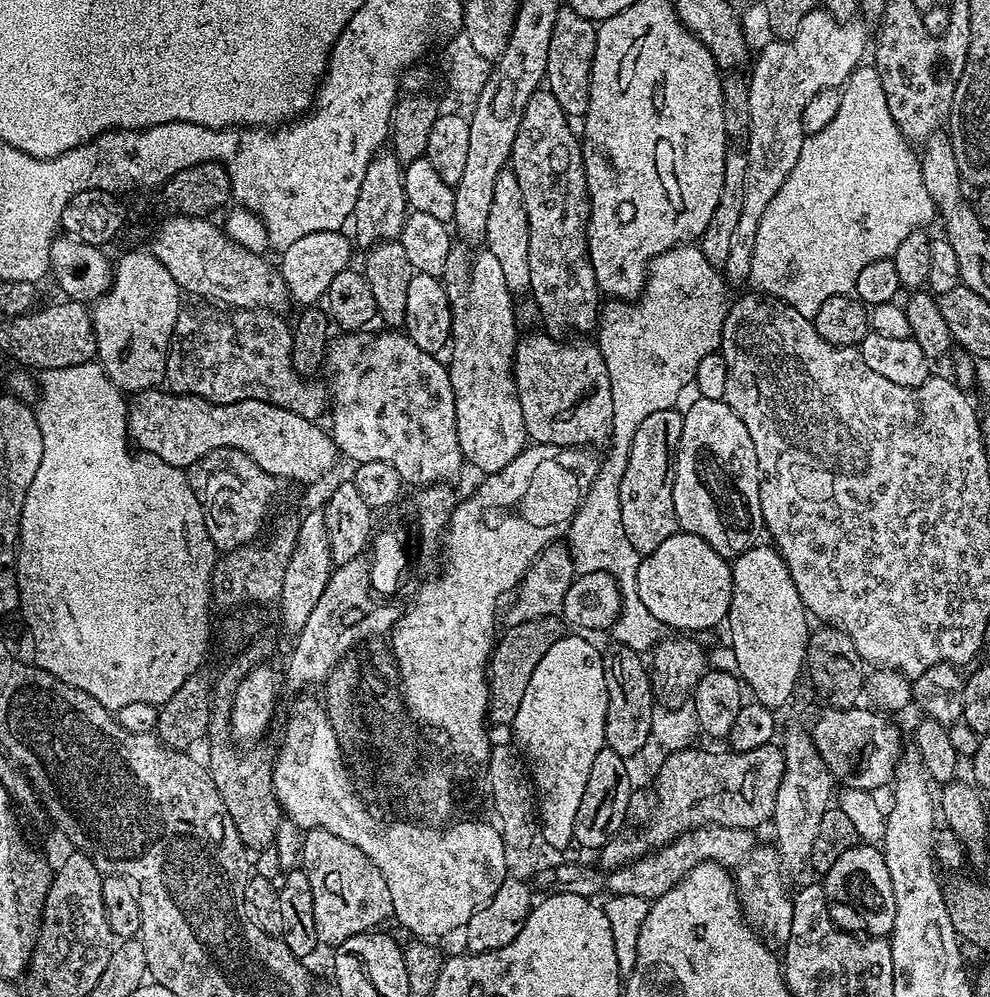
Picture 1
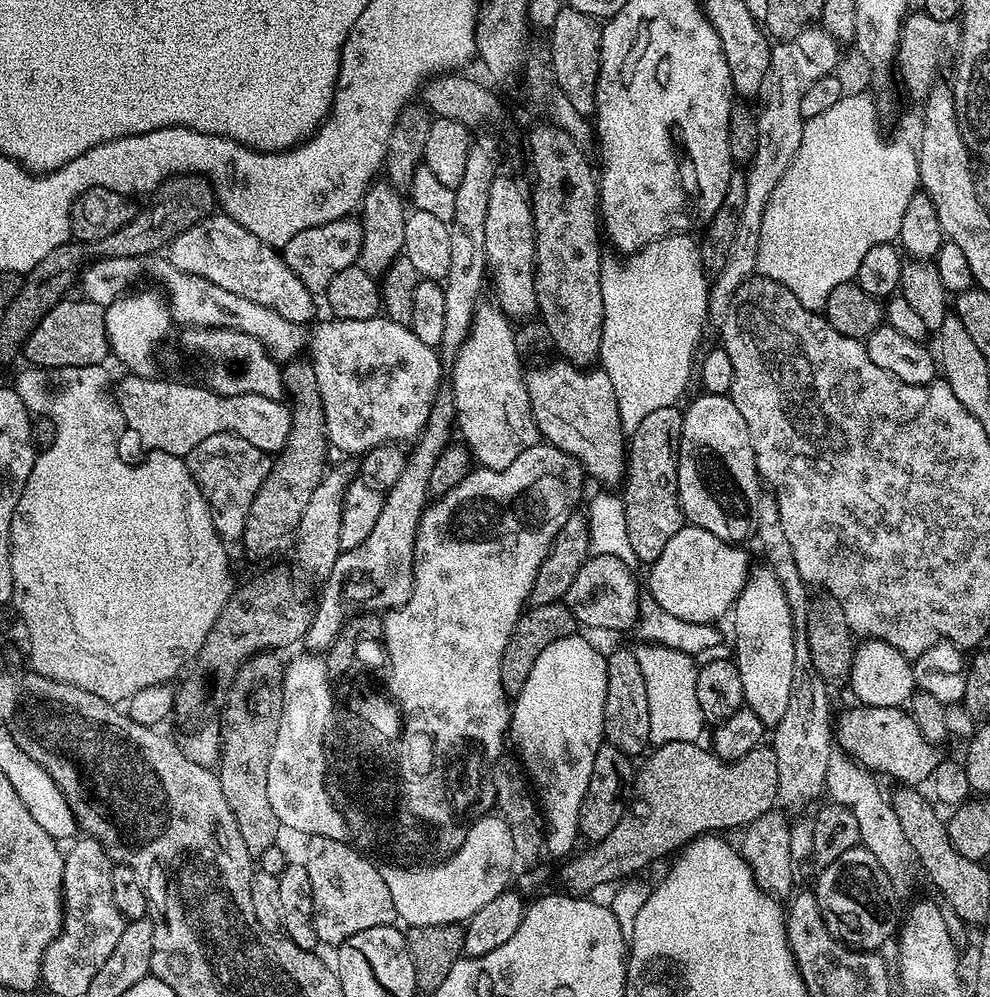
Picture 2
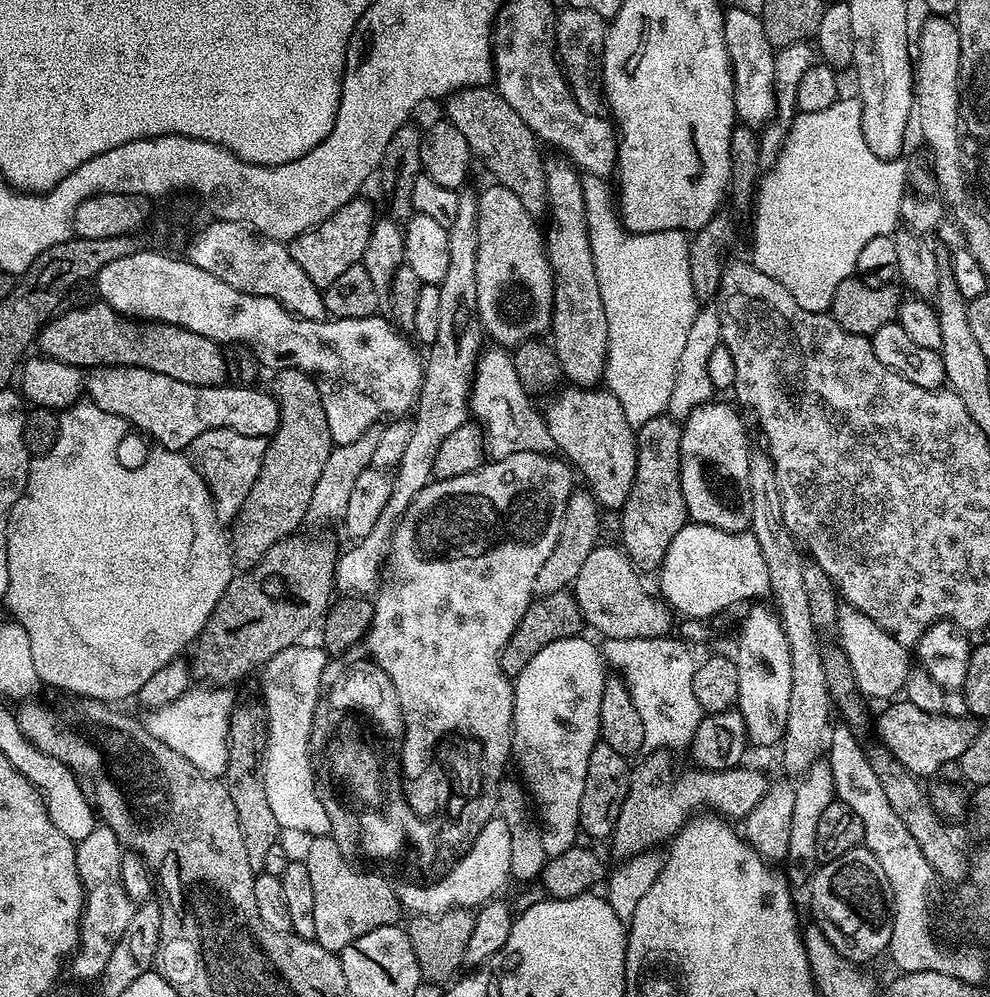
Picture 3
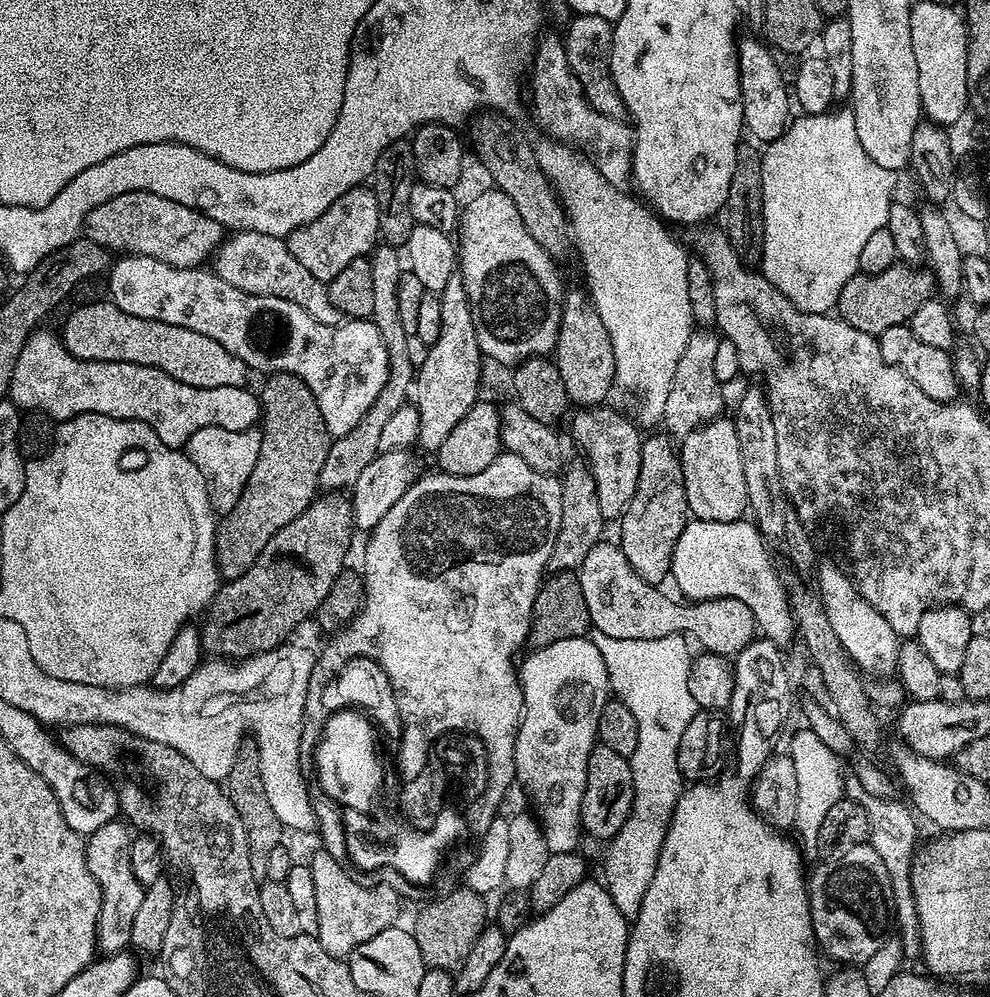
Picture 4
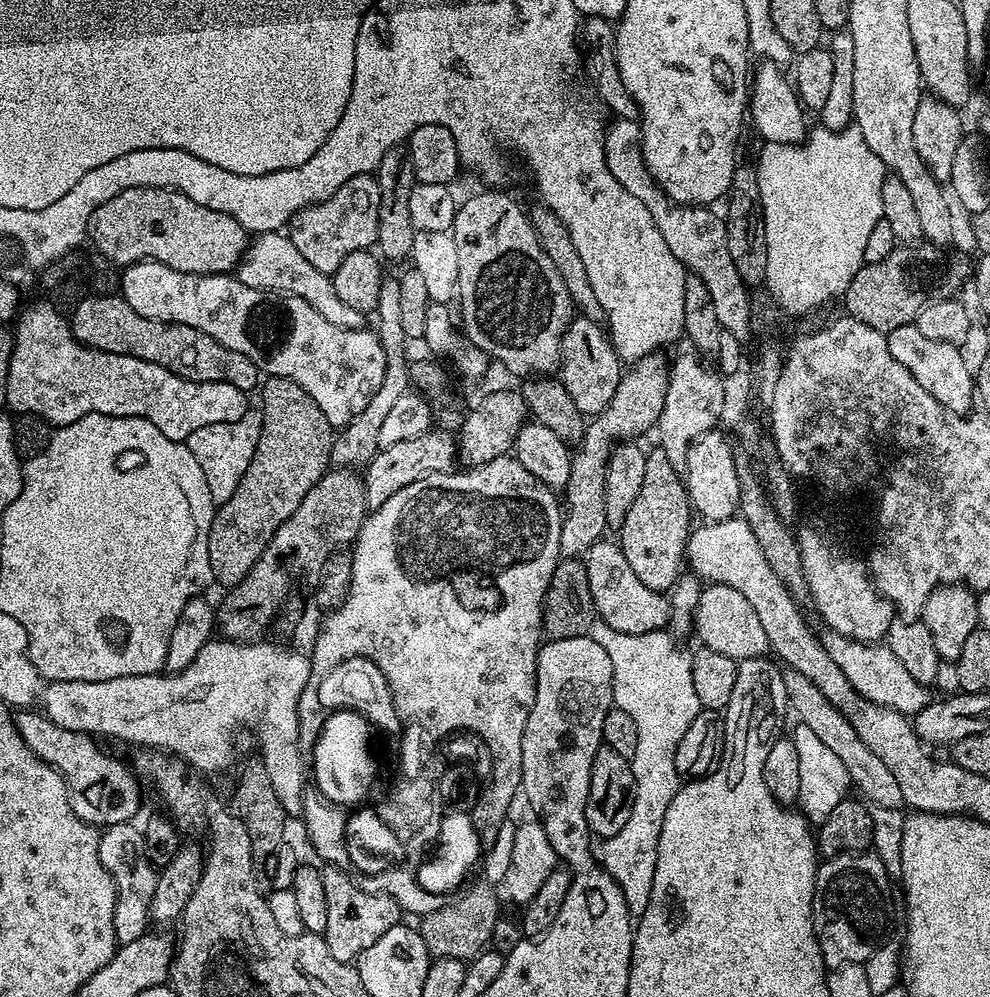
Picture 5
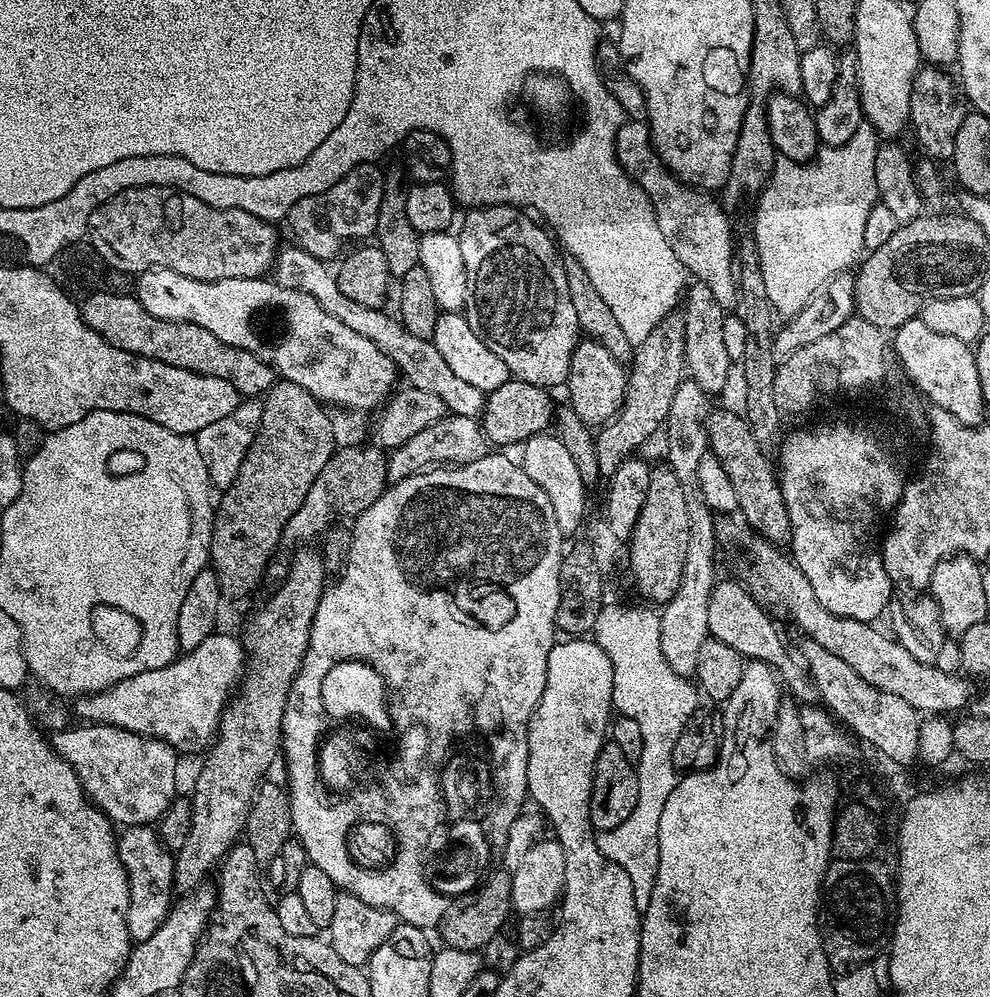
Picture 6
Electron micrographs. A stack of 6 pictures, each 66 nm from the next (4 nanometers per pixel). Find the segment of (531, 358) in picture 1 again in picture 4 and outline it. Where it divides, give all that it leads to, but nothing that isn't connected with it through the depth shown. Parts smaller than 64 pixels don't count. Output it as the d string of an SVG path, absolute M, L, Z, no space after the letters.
M584 406L571 413L572 440L588 452L587 463L594 474L594 486L598 486L598 507L605 521L616 522L630 506L634 490L638 490L638 470L642 466L642 432L620 412L609 406Z

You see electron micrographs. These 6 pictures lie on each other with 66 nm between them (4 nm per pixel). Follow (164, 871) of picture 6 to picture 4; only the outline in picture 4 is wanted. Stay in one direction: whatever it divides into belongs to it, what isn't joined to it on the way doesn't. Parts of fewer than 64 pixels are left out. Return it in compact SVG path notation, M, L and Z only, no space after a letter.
M119 819L106 822L106 826L98 826L91 836L87 837L86 866L90 874L100 887L102 906L98 918L96 943L104 956L113 956L116 952L123 952L130 945L130 926L134 926L134 917L138 915L138 906L142 906L145 885L134 878L134 870L130 866L130 846L133 833L127 823Z

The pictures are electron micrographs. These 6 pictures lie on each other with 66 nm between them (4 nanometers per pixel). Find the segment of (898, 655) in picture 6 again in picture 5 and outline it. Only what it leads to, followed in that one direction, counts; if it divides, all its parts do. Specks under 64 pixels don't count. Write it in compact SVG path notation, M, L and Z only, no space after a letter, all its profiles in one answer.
M831 630L825 633L820 638L823 648L837 663L842 674L846 675L850 684L868 701L896 709L907 716L915 716L932 700L931 691L911 677L906 671L906 666L902 665L897 655L894 654L891 645L854 640Z

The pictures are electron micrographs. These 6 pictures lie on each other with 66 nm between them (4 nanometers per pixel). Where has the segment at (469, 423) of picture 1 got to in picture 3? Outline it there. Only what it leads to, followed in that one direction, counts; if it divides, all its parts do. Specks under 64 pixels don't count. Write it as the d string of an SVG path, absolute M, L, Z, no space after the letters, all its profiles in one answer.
M504 346L488 347L481 351L476 362L470 397L470 412L475 423L482 426L487 455L501 460L519 452L555 453L557 446L554 438L550 438L541 409L532 405L533 397L519 381L512 361L513 353Z

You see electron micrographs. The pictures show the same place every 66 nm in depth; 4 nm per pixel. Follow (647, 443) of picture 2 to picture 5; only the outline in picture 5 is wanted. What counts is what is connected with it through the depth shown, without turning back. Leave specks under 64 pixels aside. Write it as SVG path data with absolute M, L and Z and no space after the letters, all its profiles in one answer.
M653 447L653 452L646 455L646 471L642 478L642 490L638 490L638 498L634 498L634 506L630 506L630 514L621 522L618 529L618 543L623 554L626 554L626 561L630 562L631 569L638 574L638 580L650 590L660 593L667 593L675 588L677 580L682 575L682 569L686 564L686 553L688 550L688 539L684 537L684 528L690 532L694 527L694 509L688 500L688 489L682 474L670 466L666 454L659 447Z

